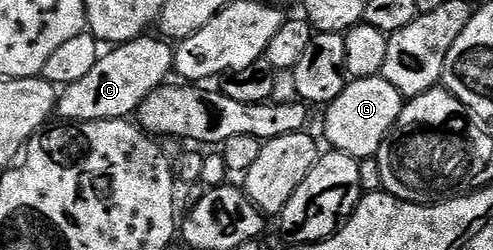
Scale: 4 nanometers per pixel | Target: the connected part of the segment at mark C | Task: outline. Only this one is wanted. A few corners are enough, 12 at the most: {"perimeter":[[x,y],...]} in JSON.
{"perimeter":[[144,34],[58,93],[63,122],[122,120],[163,87],[174,47]]}

